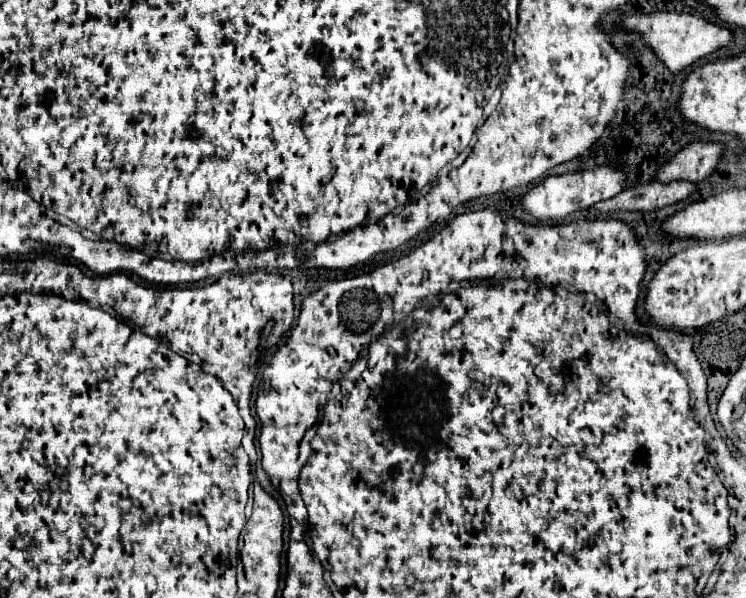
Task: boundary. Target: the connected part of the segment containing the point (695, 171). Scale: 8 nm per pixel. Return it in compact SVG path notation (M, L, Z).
M698 141L686 145L674 157L664 161L664 165L660 165L656 179L662 183L700 181L714 171L722 155L722 149L724 149L722 143L710 143L710 141Z

